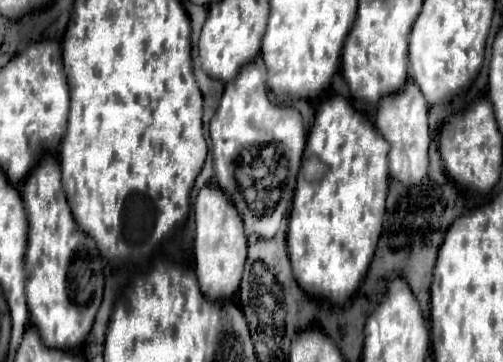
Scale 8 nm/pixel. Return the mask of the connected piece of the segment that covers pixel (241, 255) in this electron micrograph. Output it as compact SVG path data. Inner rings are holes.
M205 184L195 200L195 220L195 272L199 286L211 300L229 298L239 288L247 256L247 236L241 216L233 210L233 202L229 202L215 184Z

